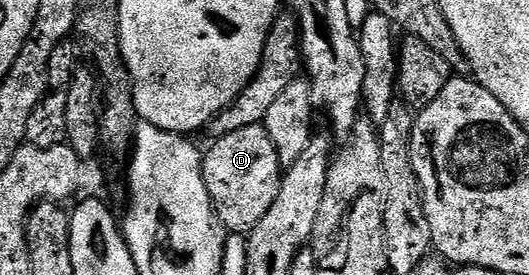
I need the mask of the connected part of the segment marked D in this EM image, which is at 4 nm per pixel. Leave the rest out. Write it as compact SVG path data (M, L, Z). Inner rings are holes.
M262 124L225 134L225 138L210 146L212 148L206 149L203 158L203 177L215 213L228 233L250 233L257 222L265 218L269 206L277 199L277 190L281 190L285 165L279 161L277 146L273 146L273 138L269 138Z

